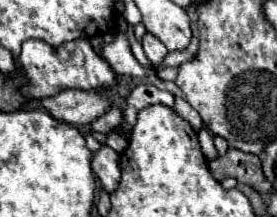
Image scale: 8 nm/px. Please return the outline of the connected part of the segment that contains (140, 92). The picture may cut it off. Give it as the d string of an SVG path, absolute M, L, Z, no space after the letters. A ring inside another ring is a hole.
M138 85L138 87L130 93L128 105L126 105L126 109L124 109L124 121L122 121L122 127L124 127L126 135L130 135L138 111L144 109L144 107L148 107L148 105L156 105L156 103L174 107L174 95L168 93L168 91L158 89L156 85Z

